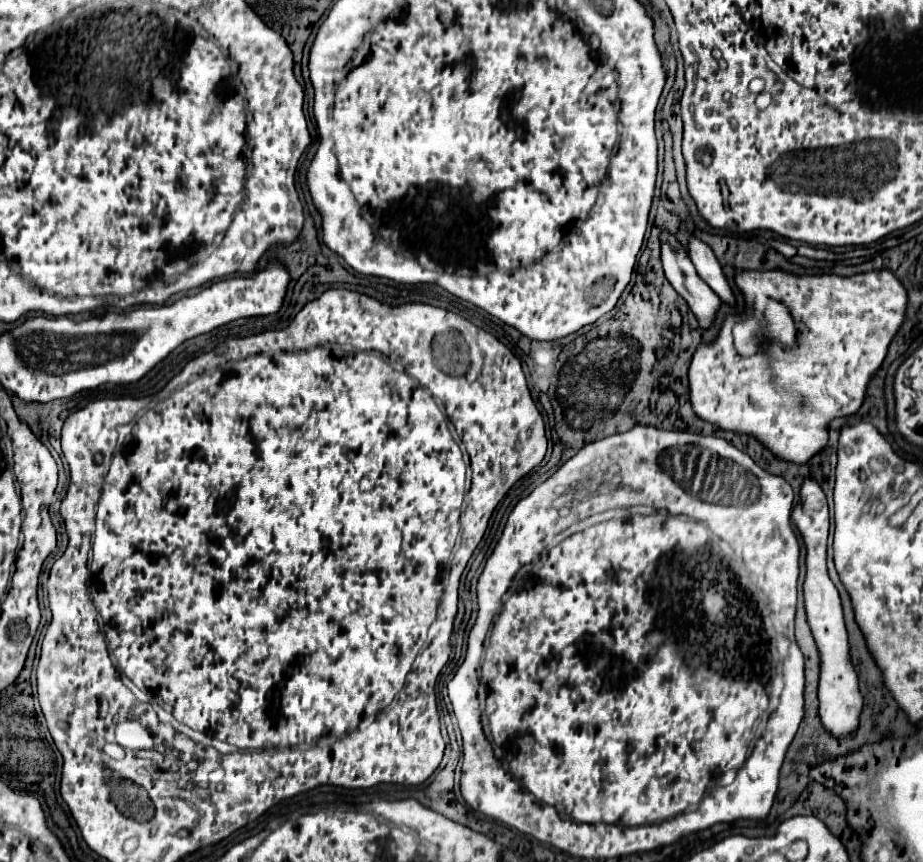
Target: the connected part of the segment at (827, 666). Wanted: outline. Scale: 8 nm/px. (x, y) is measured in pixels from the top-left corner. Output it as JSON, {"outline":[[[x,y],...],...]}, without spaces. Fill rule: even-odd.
{"outline":[[[805,479],[801,483],[799,493],[799,509],[793,509],[793,521],[803,537],[807,555],[805,555],[805,609],[807,609],[807,621],[813,631],[813,637],[817,641],[819,653],[821,653],[821,681],[819,681],[819,715],[827,731],[835,737],[851,735],[855,733],[859,725],[859,713],[863,709],[863,697],[859,693],[857,675],[849,661],[849,641],[847,641],[847,629],[843,621],[843,609],[839,591],[829,579],[827,573],[827,535],[829,535],[829,511],[827,511],[827,499],[821,487],[813,479]]]}

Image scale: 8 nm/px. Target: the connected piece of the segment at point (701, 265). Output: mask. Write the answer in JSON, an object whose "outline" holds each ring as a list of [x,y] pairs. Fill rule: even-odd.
{"outline":[[[691,239],[689,243],[689,257],[699,273],[699,277],[727,303],[727,305],[735,305],[735,295],[725,279],[725,273],[719,265],[719,261],[715,259],[713,251],[699,239]]]}

